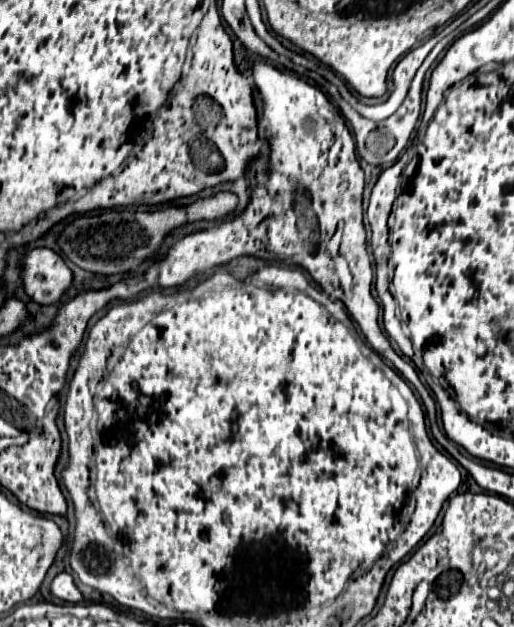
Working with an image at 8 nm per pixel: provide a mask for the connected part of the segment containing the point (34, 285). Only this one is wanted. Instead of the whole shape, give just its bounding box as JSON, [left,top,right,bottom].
[20,248,72,304]

